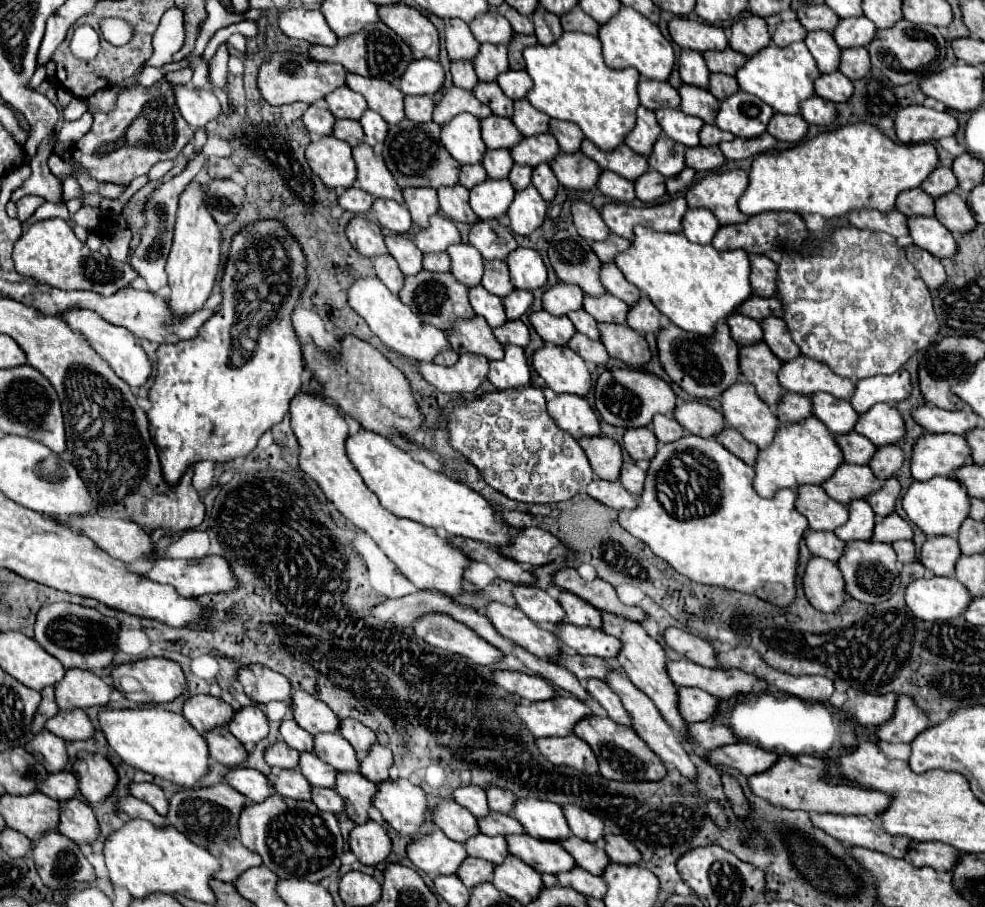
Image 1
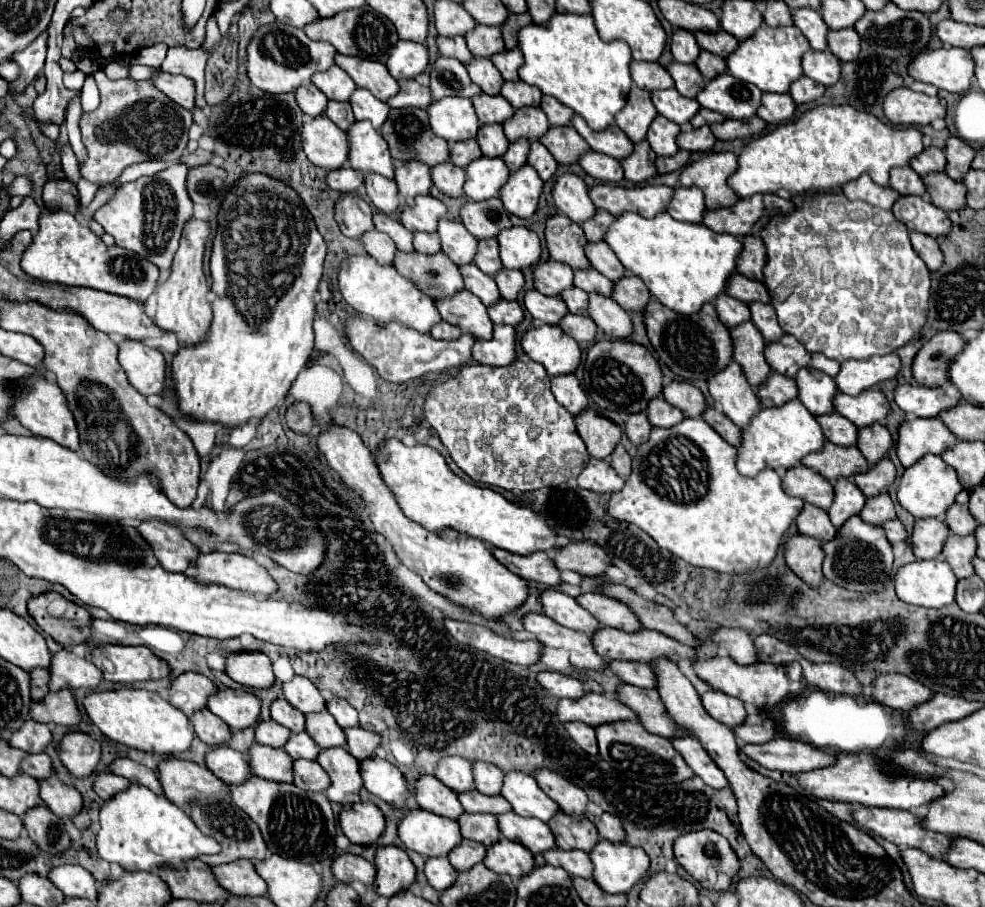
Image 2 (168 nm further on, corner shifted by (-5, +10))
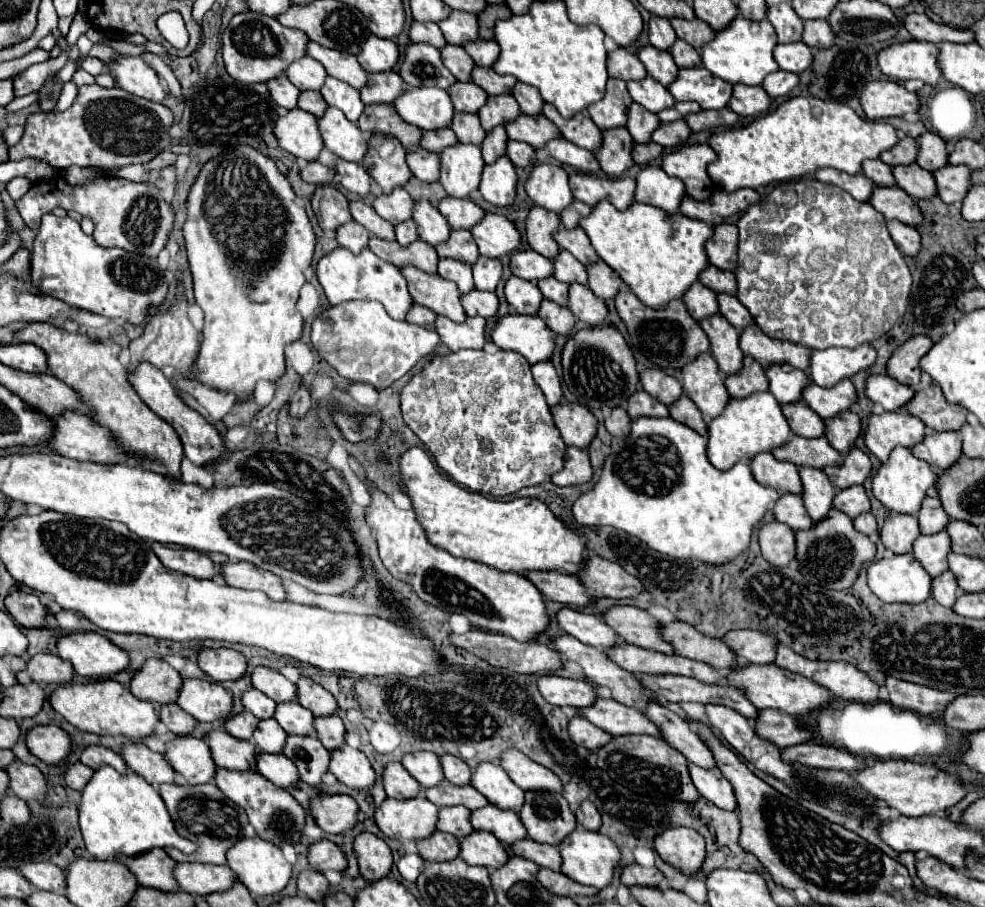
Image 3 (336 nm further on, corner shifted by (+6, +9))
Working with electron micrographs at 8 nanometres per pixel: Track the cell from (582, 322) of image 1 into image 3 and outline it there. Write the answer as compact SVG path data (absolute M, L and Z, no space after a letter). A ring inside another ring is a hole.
M549 277L547 281L539 281L537 287L541 289L541 293L543 293L545 299L551 299L557 305L567 307L567 301L569 301L569 285L563 285L555 277Z

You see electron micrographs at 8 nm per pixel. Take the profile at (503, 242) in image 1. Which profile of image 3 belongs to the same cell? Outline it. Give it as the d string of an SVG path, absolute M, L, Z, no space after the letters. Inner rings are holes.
M445 197L437 209L449 221L451 229L457 229L457 231L459 229L473 229L485 217L485 211L469 199Z

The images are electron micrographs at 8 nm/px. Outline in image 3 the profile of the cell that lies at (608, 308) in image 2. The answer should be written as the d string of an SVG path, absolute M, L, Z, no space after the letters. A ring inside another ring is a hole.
M585 285L569 287L569 309L579 321L587 323L589 327L601 325L603 319L609 315L605 301L597 299Z

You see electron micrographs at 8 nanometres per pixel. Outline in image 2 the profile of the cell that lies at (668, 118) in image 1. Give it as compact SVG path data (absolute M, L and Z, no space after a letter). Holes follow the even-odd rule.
M676 88L668 90L652 90L650 92L652 102L664 118L676 122L676 124L688 124L688 120L700 110L700 104L694 98L684 98L678 94Z

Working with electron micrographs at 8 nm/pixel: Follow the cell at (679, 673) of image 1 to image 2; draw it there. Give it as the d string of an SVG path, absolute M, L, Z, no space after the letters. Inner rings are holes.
M710 658L710 660L698 660L692 664L698 678L702 678L704 682L708 682L714 690L722 690L724 694L736 696L746 704L754 704L758 708L764 706L776 706L782 700L800 696L806 690L804 678L802 678L802 668L798 662L790 662L790 664L766 664L766 662L758 662L758 664L750 664L750 666L742 666L736 664L732 658Z

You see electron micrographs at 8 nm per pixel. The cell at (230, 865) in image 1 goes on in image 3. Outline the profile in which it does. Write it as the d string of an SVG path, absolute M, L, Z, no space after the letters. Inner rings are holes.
M207 783L207 785L163 785L161 787L161 797L169 809L169 815L177 827L177 831L195 841L199 845L199 849L191 855L185 855L181 851L173 851L173 849L165 849L175 861L197 861L197 863L215 863L215 865L223 865L225 863L225 855L231 849L231 845L239 843L241 839L245 839L245 829L249 825L247 821L247 813L235 805L231 799L223 797L223 793L217 789L217 785Z

